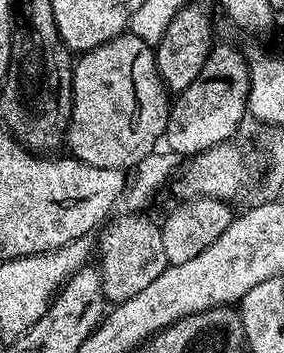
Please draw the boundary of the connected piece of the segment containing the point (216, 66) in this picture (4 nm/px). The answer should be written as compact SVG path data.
M214 44L203 63L203 71L199 71L199 75L195 75L191 87L187 87L187 91L176 94L169 110L163 138L164 144L169 151L177 153L182 159L188 159L211 147L221 145L224 141L234 140L238 136L236 133L237 128L241 125L241 120L246 120L248 107L249 63L246 54L241 54L233 45Z

